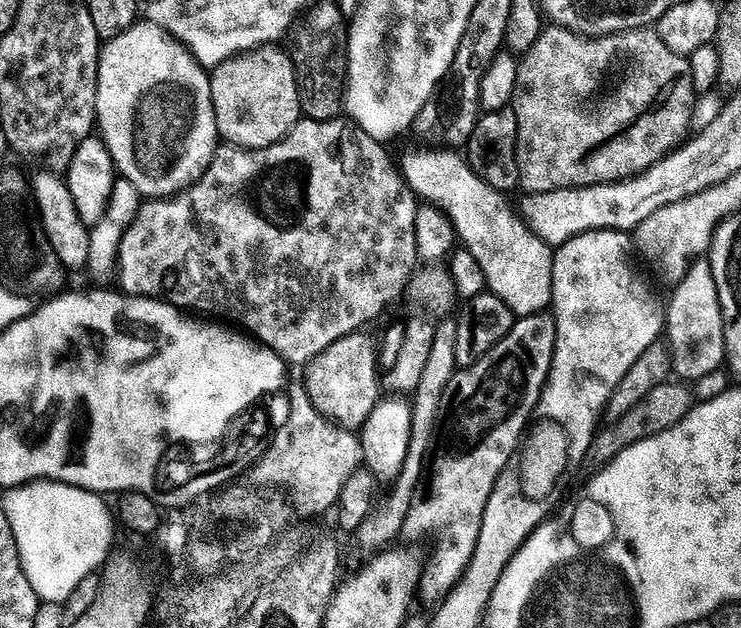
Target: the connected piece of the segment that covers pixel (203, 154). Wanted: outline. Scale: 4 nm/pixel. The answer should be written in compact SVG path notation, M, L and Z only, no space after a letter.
M138 22L126 34L107 41L103 45L104 53L98 56L98 98L96 99L96 128L99 139L103 140L108 148L112 161L116 163L116 171L123 179L134 182L138 186L141 197L144 198L171 198L185 188L191 188L196 181L204 177L204 172L216 156L218 141L221 139L220 131L216 125L214 102L212 101L212 81L209 73L201 68L191 52L183 44L171 39L168 33L162 31L156 24Z

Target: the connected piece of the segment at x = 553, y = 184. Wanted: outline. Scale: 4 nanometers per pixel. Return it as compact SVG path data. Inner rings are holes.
M557 26L545 27L540 34L540 37L534 42L531 49L528 52L523 53L520 60L520 69L518 70L518 82L516 83L516 99L514 101L514 115L518 122L518 138L520 139L520 173L521 183L523 191L528 191L528 194L535 194L537 192L553 192L554 190L562 190L563 188L589 188L595 184L618 184L622 180L630 180L634 176L640 175L646 169L654 167L661 159L667 156L677 146L685 143L686 137L689 135L689 128L691 126L692 110L697 104L698 93L695 86L674 86L674 88L658 88L654 86L652 82L652 31L651 27L642 28L639 30L632 30L632 38L626 40L626 38L613 38L613 36L582 36L579 32L571 32L569 28L560 28Z

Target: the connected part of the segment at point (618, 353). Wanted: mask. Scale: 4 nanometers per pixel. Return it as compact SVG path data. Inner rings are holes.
M587 232L555 249L552 257L556 357L552 360L552 373L544 395L536 408L536 421L522 444L523 451L556 452L545 458L545 468L540 472L541 478L550 484L558 483L564 476L564 456L560 452L573 452L580 458L587 457L610 398L618 390L622 378L626 378L630 366L634 366L634 362L638 362L638 358L642 358L642 354L646 354L646 350L650 350L650 346L665 335L665 301L660 301L655 290L631 268L632 250L634 251L634 240L629 233Z

